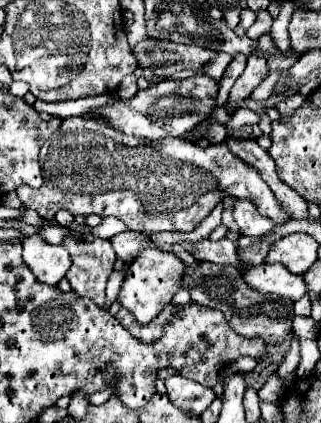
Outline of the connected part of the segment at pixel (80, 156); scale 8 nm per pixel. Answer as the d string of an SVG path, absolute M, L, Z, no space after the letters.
M74 116L66 118L60 130L46 142L46 148L40 150L40 166L44 184L40 188L20 186L16 194L24 206L36 210L42 218L48 218L48 214L56 214L64 208L72 214L100 214L102 218L114 216L122 220L130 230L192 232L224 196L236 196L250 198L260 208L260 214L276 220L278 224L288 220L268 184L252 166L234 156L226 142L212 144L210 148L198 148L182 138L144 142L142 138L132 138L128 134L120 134L120 130L112 130L104 118L96 122L90 118Z

